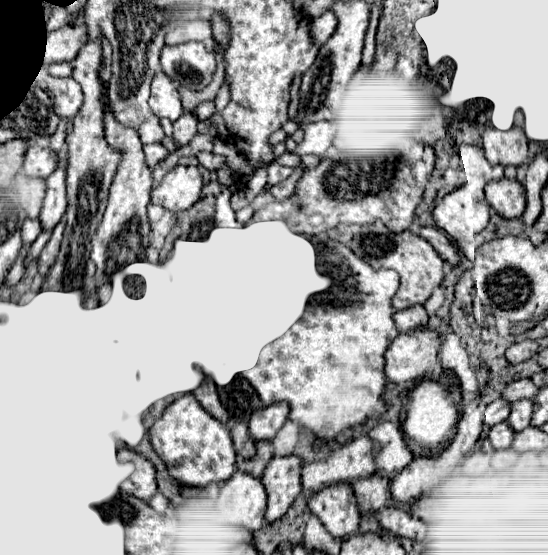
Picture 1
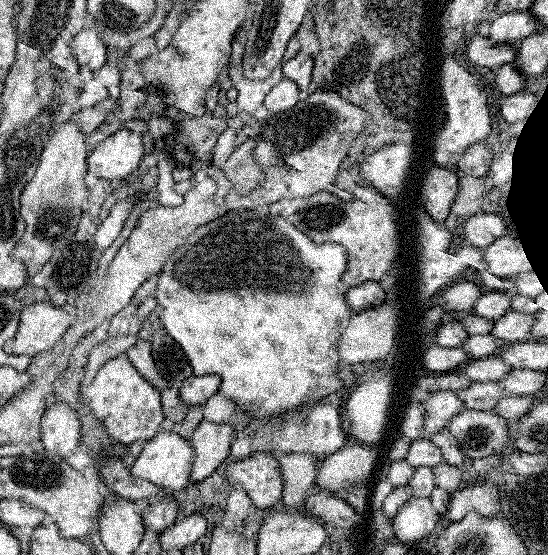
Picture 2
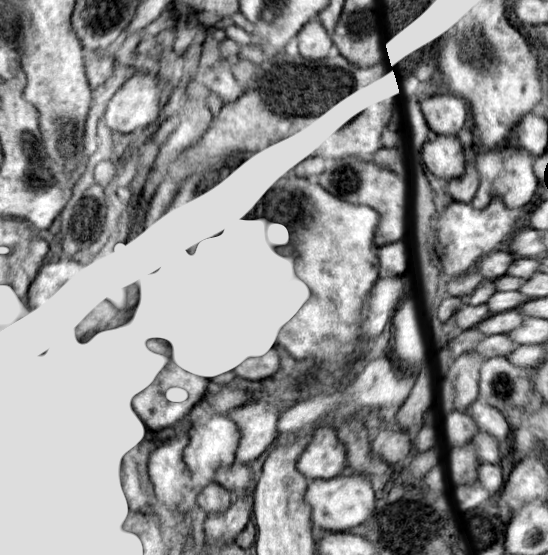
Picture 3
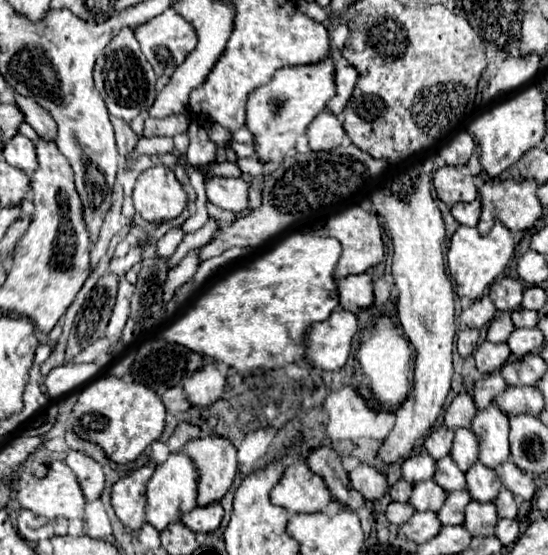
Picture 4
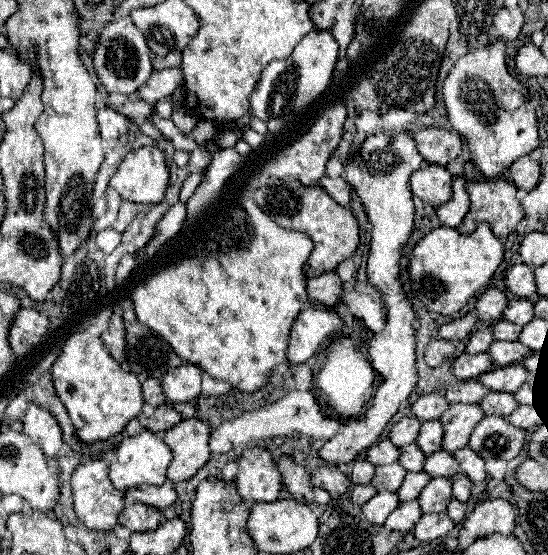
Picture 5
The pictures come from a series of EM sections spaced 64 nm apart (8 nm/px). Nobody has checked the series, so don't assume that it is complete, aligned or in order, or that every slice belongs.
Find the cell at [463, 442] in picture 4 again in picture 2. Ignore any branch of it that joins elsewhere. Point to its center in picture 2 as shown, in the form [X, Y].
[414, 428]

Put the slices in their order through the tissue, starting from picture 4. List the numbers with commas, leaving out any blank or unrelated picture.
4, 3, 5, 1, 2

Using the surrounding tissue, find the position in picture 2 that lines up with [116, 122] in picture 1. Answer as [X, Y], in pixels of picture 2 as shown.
[53, 81]

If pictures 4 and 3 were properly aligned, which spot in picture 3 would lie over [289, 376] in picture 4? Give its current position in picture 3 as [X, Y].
[337, 355]

